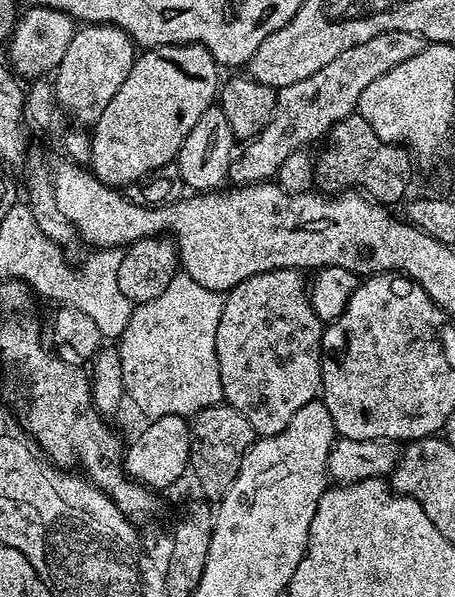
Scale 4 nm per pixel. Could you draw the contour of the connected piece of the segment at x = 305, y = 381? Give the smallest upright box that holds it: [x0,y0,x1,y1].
[216,270,324,436]

